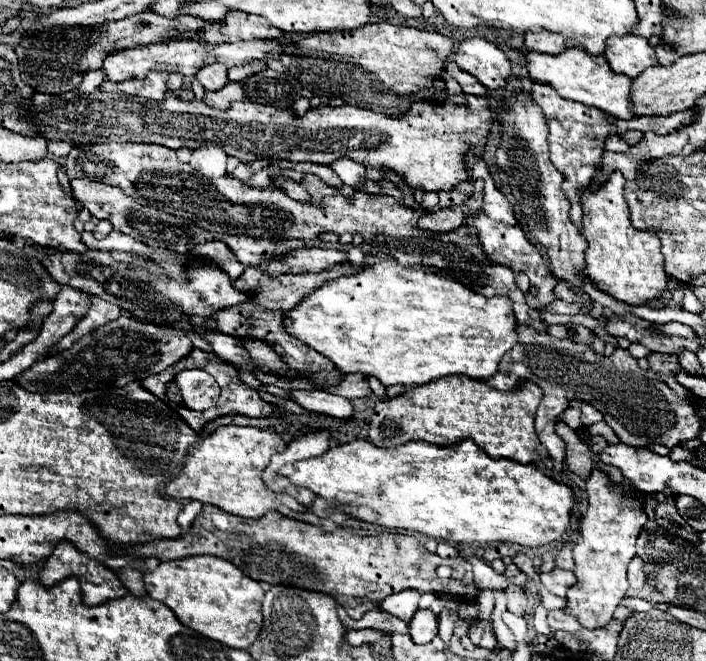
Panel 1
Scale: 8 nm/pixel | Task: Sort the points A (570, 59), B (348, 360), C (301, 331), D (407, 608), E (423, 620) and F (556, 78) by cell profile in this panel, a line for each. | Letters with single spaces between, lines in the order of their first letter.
A F
B C
D
E

